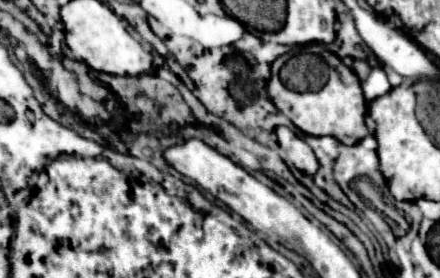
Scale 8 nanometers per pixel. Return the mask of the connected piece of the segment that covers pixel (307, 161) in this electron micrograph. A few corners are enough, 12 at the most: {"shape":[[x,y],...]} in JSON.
{"shape":[[276,127],[288,161],[306,175],[318,171],[314,151],[288,127]]}

